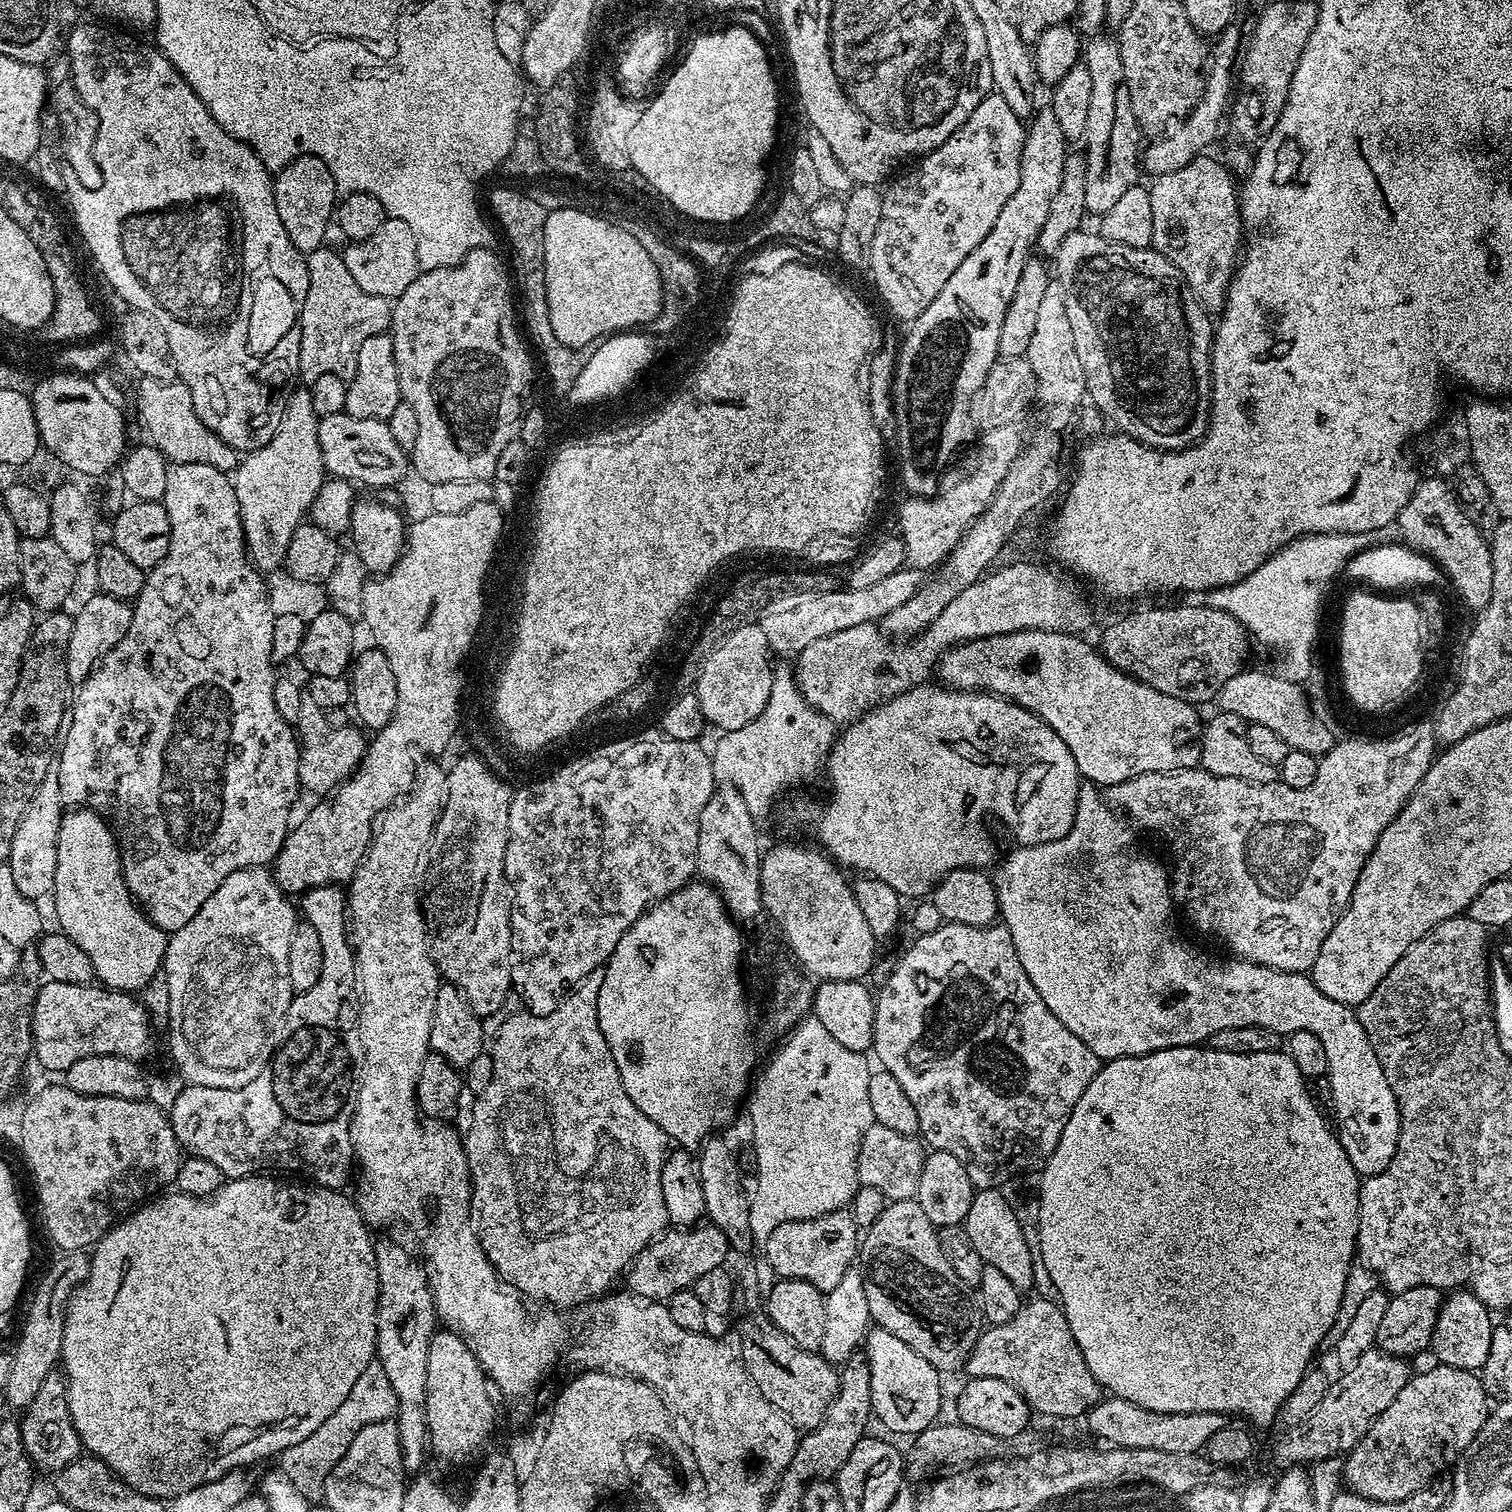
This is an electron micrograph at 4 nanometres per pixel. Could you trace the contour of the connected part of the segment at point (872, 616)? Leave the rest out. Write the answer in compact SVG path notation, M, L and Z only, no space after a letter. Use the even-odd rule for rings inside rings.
M904 566L899 572L890 574L868 589L841 586L834 592L796 592L789 598L788 604L777 602L768 604L758 623L762 634L766 634L766 642L773 653L799 654L802 650L806 650L806 646L810 646L810 642L826 638L826 634L850 630L850 626L883 621L884 616L890 614L890 610L898 610L902 602L914 598L916 591L925 583L926 576L921 569Z

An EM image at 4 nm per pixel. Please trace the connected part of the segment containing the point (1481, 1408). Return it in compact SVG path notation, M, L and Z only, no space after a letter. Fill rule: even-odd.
M1441 1363L1435 1367L1425 1372L1417 1371L1408 1379L1406 1386L1398 1390L1398 1398L1394 1398L1394 1402L1382 1410L1370 1430L1366 1430L1364 1437L1344 1456L1343 1483L1347 1491L1378 1502L1398 1502L1402 1498L1410 1498L1433 1483L1437 1479L1436 1472L1447 1473L1464 1453L1466 1446L1474 1442L1490 1411L1490 1397L1484 1390L1483 1379L1467 1368Z

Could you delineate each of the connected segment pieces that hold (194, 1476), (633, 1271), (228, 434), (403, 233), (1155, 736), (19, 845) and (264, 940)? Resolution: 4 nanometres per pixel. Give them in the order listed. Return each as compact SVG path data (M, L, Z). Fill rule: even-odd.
M257 1174L257 1175L255 1175L255 1176L243 1176L243 1177L242 1177L242 1178L238 1178L238 1179L237 1179L237 1180L230 1180L230 1179L225 1179L225 1182L224 1182L224 1184L223 1184L223 1185L222 1185L222 1186L221 1186L221 1187L220 1187L220 1188L219 1188L219 1189L218 1189L218 1190L217 1190L217 1191L216 1191L216 1192L215 1192L215 1193L214 1193L214 1194L213 1194L213 1195L212 1195L212 1196L187 1196L187 1194L185 1194L185 1193L184 1193L184 1192L177 1192L177 1191L173 1191L173 1192L172 1192L172 1193L171 1193L171 1195L172 1195L172 1196L164 1196L164 1195L168 1195L168 1194L160 1194L160 1195L157 1195L157 1196L156 1196L156 1197L155 1197L155 1198L152 1198L152 1199L149 1199L149 1200L148 1200L148 1201L147 1201L147 1203L145 1203L145 1204L144 1204L144 1205L143 1205L143 1206L140 1206L140 1207L137 1207L137 1208L136 1208L136 1209L135 1209L135 1211L133 1211L133 1212L132 1212L132 1213L131 1213L131 1214L128 1214L128 1215L125 1215L125 1216L124 1216L124 1217L123 1217L123 1219L121 1219L121 1220L120 1220L120 1221L119 1221L119 1222L117 1222L117 1223L115 1223L115 1224L113 1224L113 1225L112 1225L112 1227L111 1227L111 1228L109 1228L109 1230L108 1230L108 1233L107 1233L107 1234L106 1234L106 1235L105 1235L105 1236L104 1236L104 1237L103 1237L103 1238L102 1238L102 1239L101 1239L101 1240L99 1240L99 1241L98 1241L98 1242L97 1242L97 1243L96 1243L96 1245L94 1245L94 1247L93 1247L93 1248L92 1248L92 1249L91 1249L91 1252L90 1252L90 1259L89 1259L89 1262L88 1262L88 1276L87 1276L87 1277L86 1277L86 1278L85 1278L85 1280L83 1280L83 1282L82 1282L82 1283L80 1283L80 1284L79 1284L79 1285L78 1285L78 1286L77 1286L77 1287L76 1287L76 1290L75 1290L75 1292L73 1292L73 1293L72 1293L72 1297L71 1297L71 1298L70 1298L70 1299L69 1299L69 1300L68 1300L68 1311L67 1311L67 1312L65 1312L65 1314L64 1314L64 1333L63 1333L63 1334L62 1334L62 1350L61 1350L61 1351L60 1351L60 1364L61 1364L61 1365L62 1365L62 1375L63 1375L63 1378L64 1378L64 1381L65 1381L65 1382L66 1382L66 1383L68 1383L68 1405L69 1405L69 1406L70 1406L70 1418L71 1418L71 1419L72 1419L72 1421L73 1421L73 1422L74 1422L74 1430L78 1430L78 1438L79 1438L79 1439L80 1439L80 1443L81 1443L81 1445L82 1445L82 1448L83 1448L83 1451L84 1451L84 1452L85 1452L85 1453L88 1453L88 1454L91 1454L91 1455L94 1455L94 1456L96 1456L96 1457L97 1457L97 1458L99 1458L99 1459L100 1459L100 1460L101 1460L101 1461L102 1461L102 1462L106 1462L106 1466L110 1466L110 1467L111 1467L111 1468L112 1468L112 1473L114 1473L114 1475L116 1475L116 1476L118 1476L118 1477L120 1477L120 1479L122 1479L122 1480L124 1480L124 1481L125 1481L125 1482L126 1482L126 1483L128 1483L128 1485L129 1485L129 1486L131 1486L131 1488L133 1488L133 1489L134 1489L134 1490L138 1490L138 1491L139 1491L139 1492L141 1492L141 1493L142 1493L142 1494L146 1494L146 1495L147 1495L147 1496L153 1496L153 1498L154 1498L154 1499L156 1499L156 1500L163 1500L163 1501L165 1501L165 1502L170 1502L170 1501L171 1501L171 1500L172 1500L172 1499L174 1499L174 1497L175 1497L175 1496L177 1496L177 1495L178 1495L178 1494L186 1494L186 1490L194 1490L194 1489L195 1489L195 1488L197 1488L197 1487L198 1487L198 1486L202 1486L202 1485L203 1485L203 1484L205 1484L205 1483L206 1483L206 1482L214 1482L214 1481L215 1481L215 1480L217 1480L217 1479L218 1479L218 1478L222 1478L222 1477L223 1477L223 1476L225 1476L225 1475L226 1475L226 1474L227 1474L227 1472L234 1472L234 1471L237 1471L237 1470L244 1470L244 1469L247 1469L247 1468L248 1468L248 1467L249 1467L249 1466L248 1466L248 1465L247 1465L247 1464L256 1464L256 1463L258 1463L258 1462L259 1462L259 1460L268 1460L268 1459L270 1459L270 1458L271 1458L271 1456L272 1456L272 1459L273 1459L273 1458L276 1458L276 1457L279 1457L279 1455L280 1455L280 1453L282 1453L282 1452L285 1452L285 1451L286 1451L286 1450L287 1450L287 1449L288 1449L288 1448L289 1448L289 1447L290 1447L290 1446L295 1446L295 1445L296 1445L296 1444L297 1444L297 1442L303 1442L303 1440L305 1440L305 1439L306 1439L306 1438L310 1438L310 1434L314 1434L314 1430L318 1430L318 1426L320 1426L320 1425L321 1425L321 1424L322 1424L322 1422L326 1422L326 1418L330 1418L330 1414L334 1414L334 1410L338 1410L338 1406L342 1406L342 1402L346 1402L346 1394L350 1394L350 1390L351 1390L351 1389L352 1389L352 1387L353 1387L353 1386L354 1386L354 1382L358 1382L358 1378L359 1378L359 1377L360 1377L360 1376L361 1376L361 1374L362 1374L362 1370L366 1370L366 1366L370 1366L370 1365L371 1365L371 1364L372 1364L372 1363L373 1363L373 1362L374 1362L374 1357L375 1357L375 1355L376 1355L376 1303L377 1303L377 1302L378 1302L378 1270L377 1270L377 1269L376 1269L376 1245L375 1245L375 1243L374 1243L374 1240L373 1240L373 1237L371 1237L371 1238L370 1238L370 1237L368 1237L368 1235L370 1235L370 1229L369 1229L369 1227L368 1227L368 1225L367 1225L367 1224L365 1224L365 1223L364 1223L364 1215L362 1215L362 1213L360 1213L360 1212L359 1212L359 1211L358 1211L358 1209L357 1209L357 1208L356 1208L356 1201L355 1201L355 1199L353 1199L353 1197L352 1197L352 1196L351 1196L351 1195L348 1195L348 1196L343 1196L343 1195L344 1195L344 1194L345 1194L345 1193L344 1193L344 1192L343 1192L343 1191L340 1191L340 1190L337 1190L337 1189L335 1189L335 1188L322 1188L322 1187L319 1187L319 1186L309 1186L309 1185L308 1185L308 1184L307 1184L307 1183L304 1183L304 1182L296 1182L296 1183L300 1183L300 1184L287 1184L287 1182L286 1182L286 1181L284 1181L284 1180L287 1180L287 1179L284 1179L284 1178L273 1178L273 1177L272 1177L272 1176L271 1176L271 1175L268 1175L268 1174Z
M711 1222L683 1230L665 1231L632 1261L626 1272L627 1291L642 1299L667 1302L674 1293L691 1288L694 1281L702 1278L702 1274L721 1267L727 1256L730 1256L730 1249L726 1234Z
M80 24L66 36L72 84L76 87L77 94L84 99L83 107L91 109L97 116L97 136L93 140L91 152L95 160L95 171L100 171L100 188L85 194L84 208L76 212L76 228L80 231L97 270L104 275L105 282L128 303L129 309L150 314L150 318L154 318L154 322L162 326L166 342L170 342L170 354L176 364L179 383L185 384L190 390L190 398L194 398L194 414L198 414L206 427L216 432L218 438L222 438L222 442L229 444L234 451L241 454L253 452L266 446L266 442L274 438L274 430L278 430L278 422L282 422L284 407L294 388L292 379L295 381L298 376L298 325L300 306L306 302L308 261L305 253L299 252L294 242L290 242L290 234L286 234L282 218L278 218L272 189L274 176L260 161L256 151L238 138L226 134L226 130L212 117L202 98L189 86L186 78L178 74L178 70L160 53L159 48L151 43L143 44L140 41L143 39L135 35L96 24Z
M390 218L376 233L370 234L370 238L349 243L347 247L342 252L346 270L350 270L354 282L358 282L366 294L398 297L422 271L418 262L418 242L414 242L414 230L410 230L410 226L401 220Z
M1025 628L1023 632L1007 632L1001 636L984 636L980 640L969 640L966 644L957 644L955 648L948 649L938 661L938 672L940 668L939 679L945 685L951 688L961 690L979 690L981 692L990 692L993 696L1002 696L1020 704L1026 710L1030 710L1035 716L1038 716L1062 742L1066 742L1066 750L1074 754L1074 762L1078 766L1081 777L1087 783L1097 786L1107 786L1126 782L1138 774L1147 772L1173 772L1183 768L1195 768L1200 762L1200 734L1202 731L1202 716L1199 716L1197 705L1188 704L1182 698L1170 698L1170 694L1162 694L1162 690L1154 690L1154 686L1143 684L1141 680L1136 680L1132 676L1126 675L1122 670L1115 668L1107 660L1104 653L1092 648L1084 641L1085 637L1080 634L1070 632L1043 632L1037 628Z
M53 766L46 770L46 778L42 778L30 806L26 806L26 814L22 814L18 830L14 830L14 842L10 842L8 869L14 874L14 886L30 900L47 897L54 886L54 874L58 871L58 830L65 811L66 805L58 790L58 770Z
M267 867L234 870L234 874L202 902L198 914L194 914L182 930L169 935L162 965L170 990L166 1040L168 1052L176 1063L175 1071L188 1084L241 1088L262 1074L276 1051L278 1033L294 995L286 954L290 954L290 934L296 929L298 912L293 901L291 904L288 900L291 899L278 887L275 875Z

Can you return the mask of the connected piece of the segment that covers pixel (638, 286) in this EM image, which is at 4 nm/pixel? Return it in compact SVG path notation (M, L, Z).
M568 207L548 213L544 227L544 265L548 300L552 300L552 326L564 344L584 344L584 340L592 340L600 332L612 332L612 328L648 320L652 312L664 306L665 283L645 247L634 235L626 234L620 226L592 211Z

